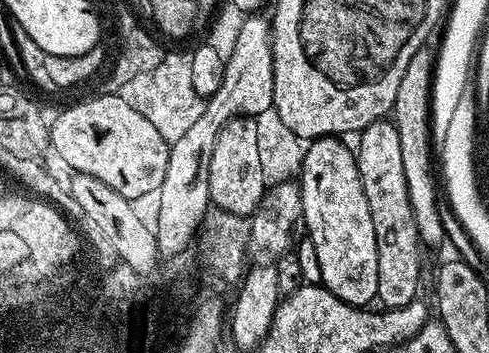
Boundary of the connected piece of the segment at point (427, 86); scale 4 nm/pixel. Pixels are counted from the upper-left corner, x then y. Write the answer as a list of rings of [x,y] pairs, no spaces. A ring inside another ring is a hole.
[[[428,44],[419,47],[415,55],[411,55],[411,63],[407,63],[407,71],[403,71],[403,79],[399,79],[399,91],[395,94],[395,103],[391,120],[399,131],[399,152],[403,158],[403,175],[407,179],[407,195],[411,199],[411,211],[415,215],[415,227],[421,236],[422,246],[437,245],[447,230],[439,219],[439,185],[433,182],[433,165],[435,169],[435,142],[431,136],[431,118],[429,102],[433,99],[433,71],[435,53]]]

